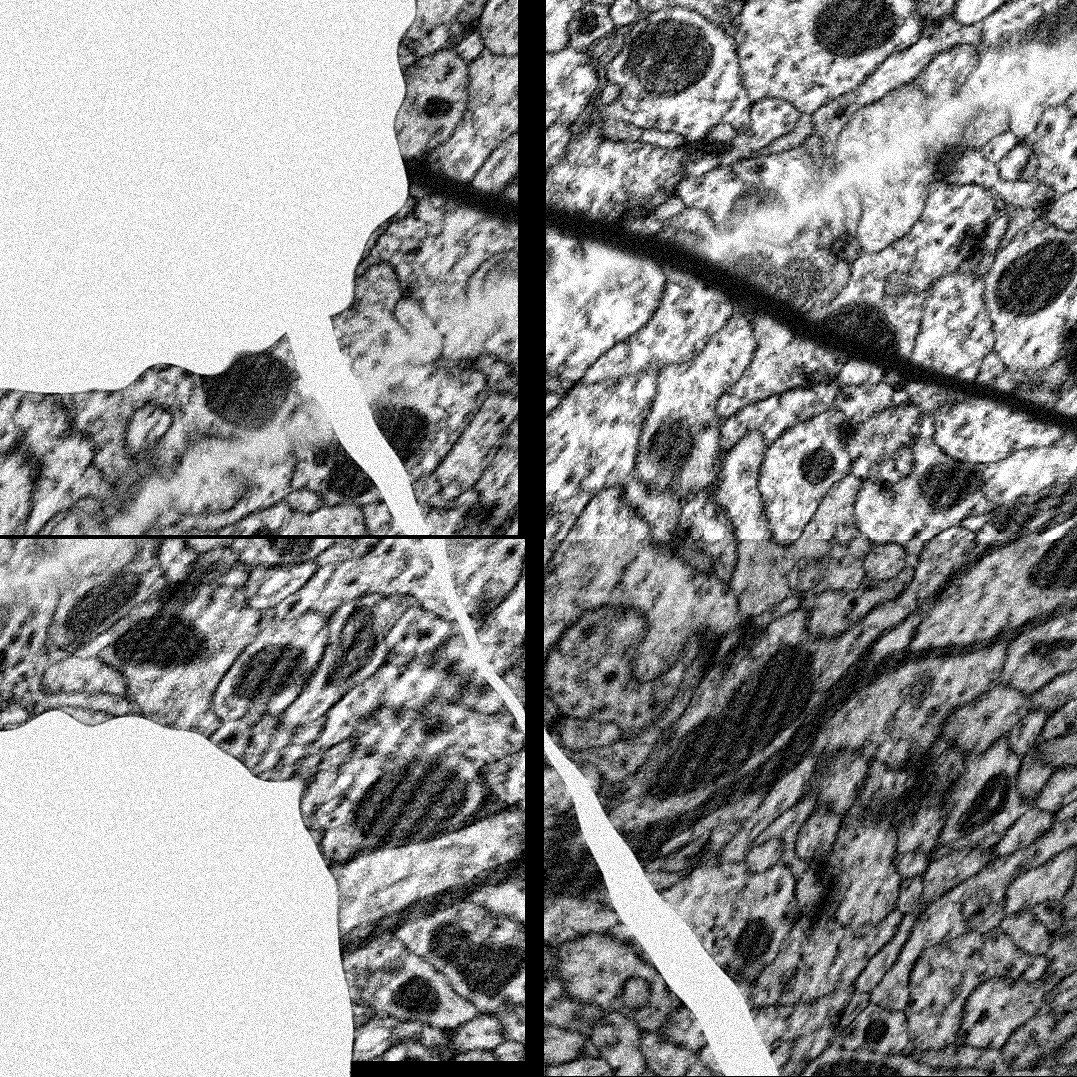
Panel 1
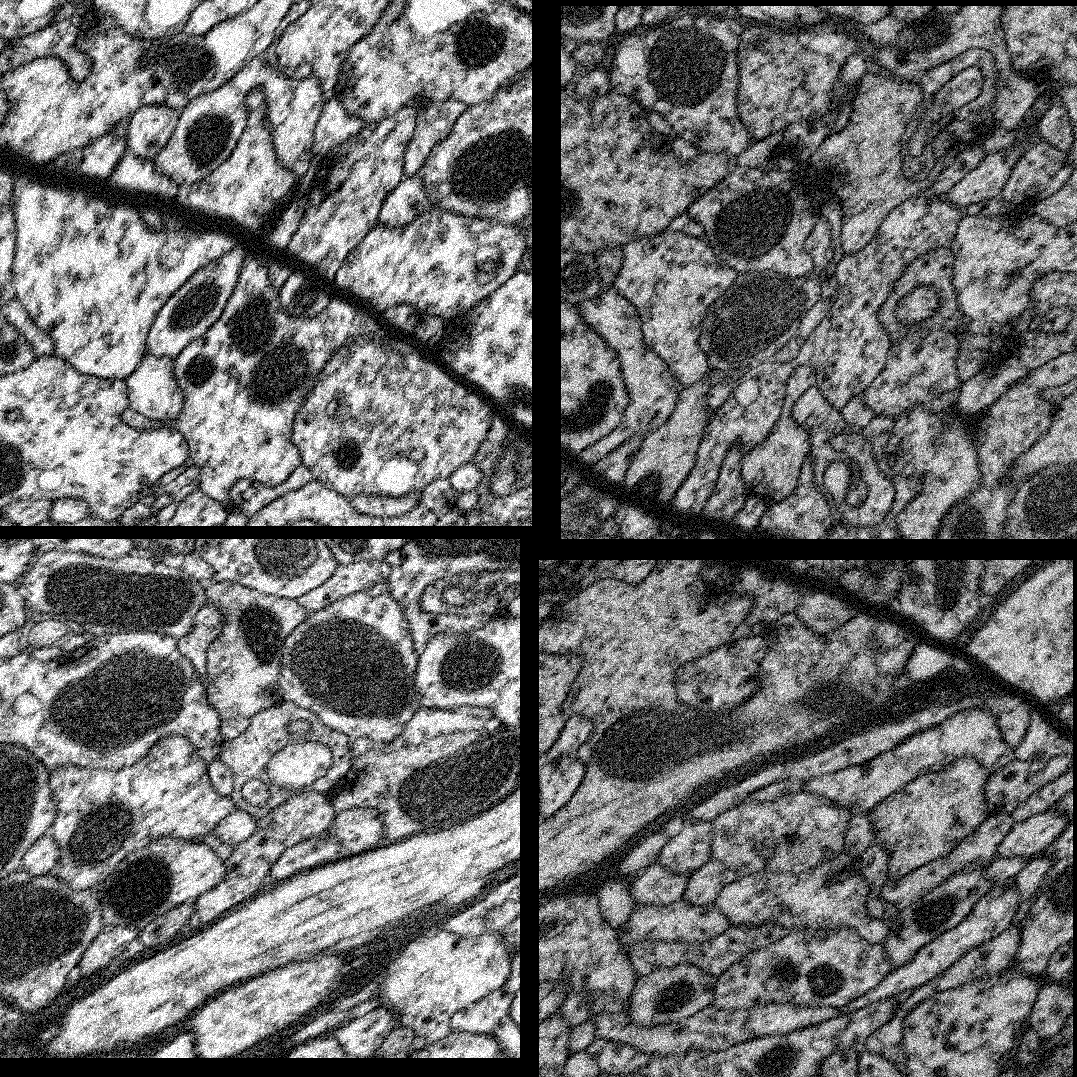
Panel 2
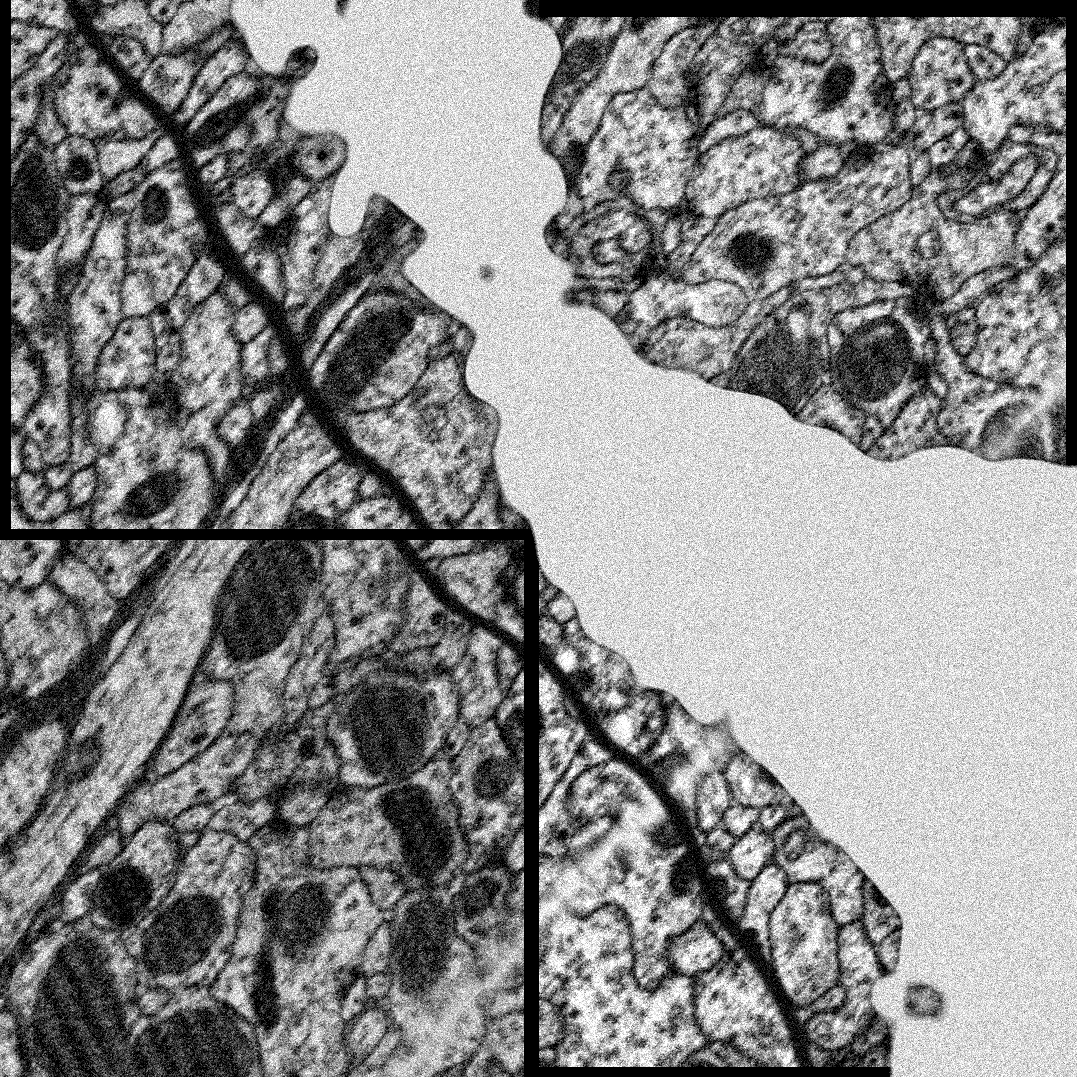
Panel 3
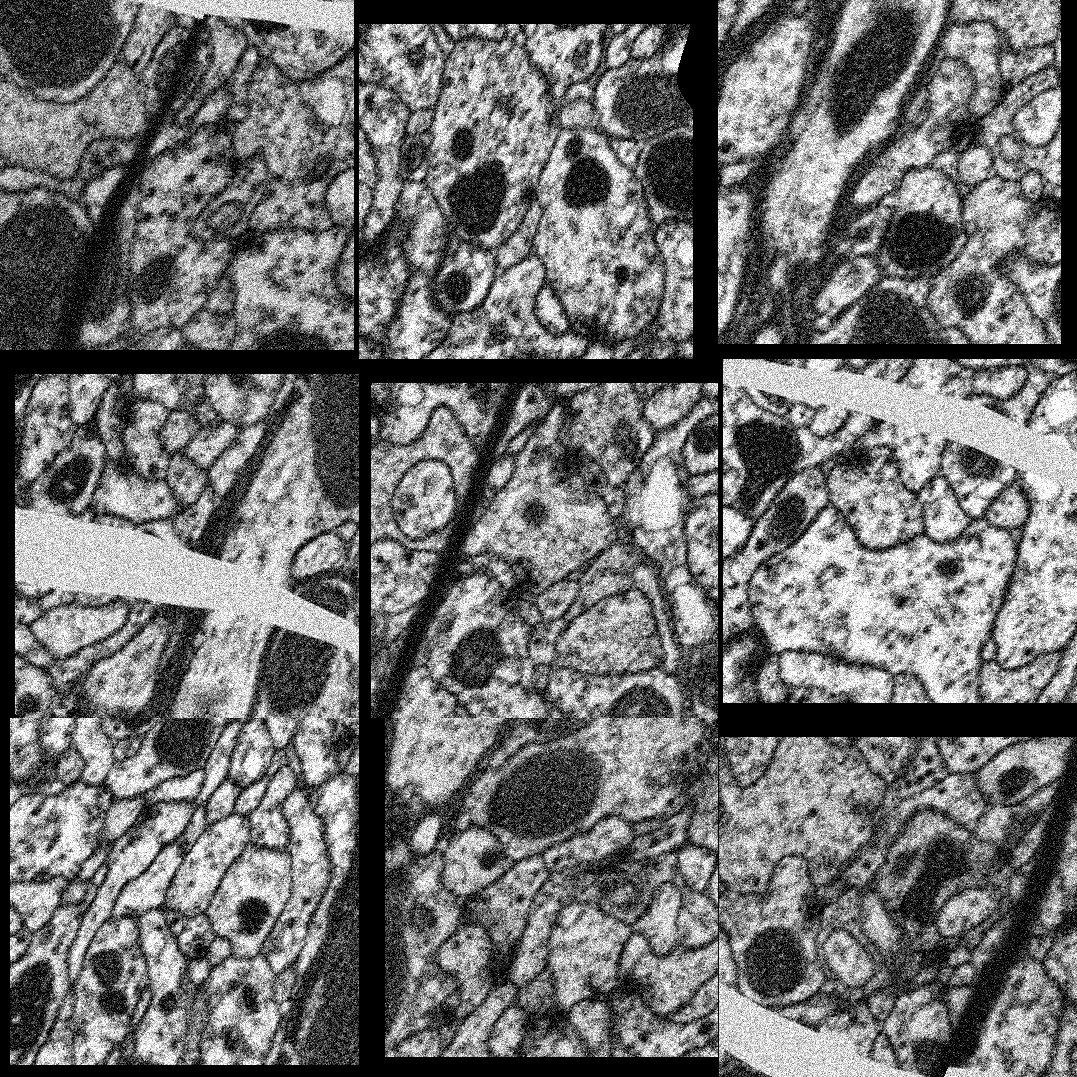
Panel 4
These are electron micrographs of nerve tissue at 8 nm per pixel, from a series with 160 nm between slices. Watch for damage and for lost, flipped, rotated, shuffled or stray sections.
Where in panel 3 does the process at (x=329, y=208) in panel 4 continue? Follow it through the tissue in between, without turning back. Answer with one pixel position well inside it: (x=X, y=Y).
(x=694, y=950)

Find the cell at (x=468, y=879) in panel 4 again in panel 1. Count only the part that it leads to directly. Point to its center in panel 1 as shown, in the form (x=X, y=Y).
(x=886, y=561)

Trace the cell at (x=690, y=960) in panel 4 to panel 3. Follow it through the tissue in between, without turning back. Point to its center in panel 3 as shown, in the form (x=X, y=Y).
(x=718, y=301)

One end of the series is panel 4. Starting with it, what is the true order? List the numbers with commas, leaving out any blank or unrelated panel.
4, 2, 3, 1

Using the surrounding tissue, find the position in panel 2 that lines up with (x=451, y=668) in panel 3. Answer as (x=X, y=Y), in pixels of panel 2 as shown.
(x=387, y=607)

